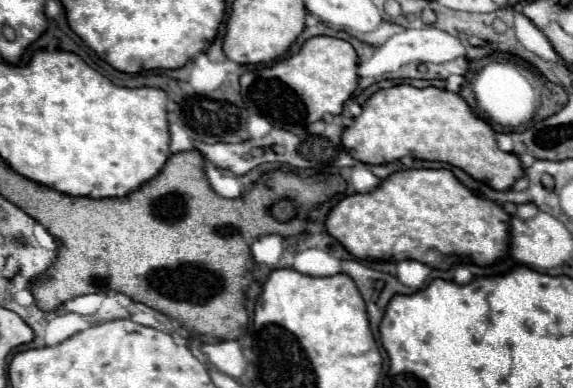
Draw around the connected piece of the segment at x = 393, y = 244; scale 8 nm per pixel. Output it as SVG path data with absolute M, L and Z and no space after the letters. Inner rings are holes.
M401 170L367 194L343 198L327 216L327 232L359 260L417 260L437 270L471 260L491 266L509 254L507 230L511 216L493 200L485 200L463 186L447 170Z

